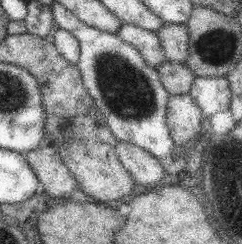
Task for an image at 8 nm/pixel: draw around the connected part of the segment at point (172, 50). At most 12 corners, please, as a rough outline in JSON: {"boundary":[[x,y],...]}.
{"boundary":[[163,23],[155,34],[165,61],[184,64],[185,24]]}

